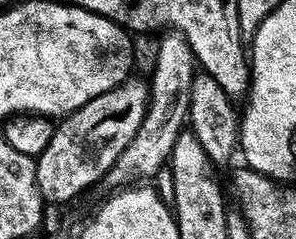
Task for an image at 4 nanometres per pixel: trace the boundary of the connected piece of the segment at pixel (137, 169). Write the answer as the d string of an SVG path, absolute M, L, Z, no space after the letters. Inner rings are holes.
M174 31L164 32L159 37L157 67L149 75L145 119L137 135L133 135L133 143L129 143L129 147L121 151L117 163L113 163L110 171L103 176L102 188L118 191L136 183L150 182L170 162L173 143L177 143L177 135L184 133L191 115L191 92L196 72L195 50L187 42L187 36Z

